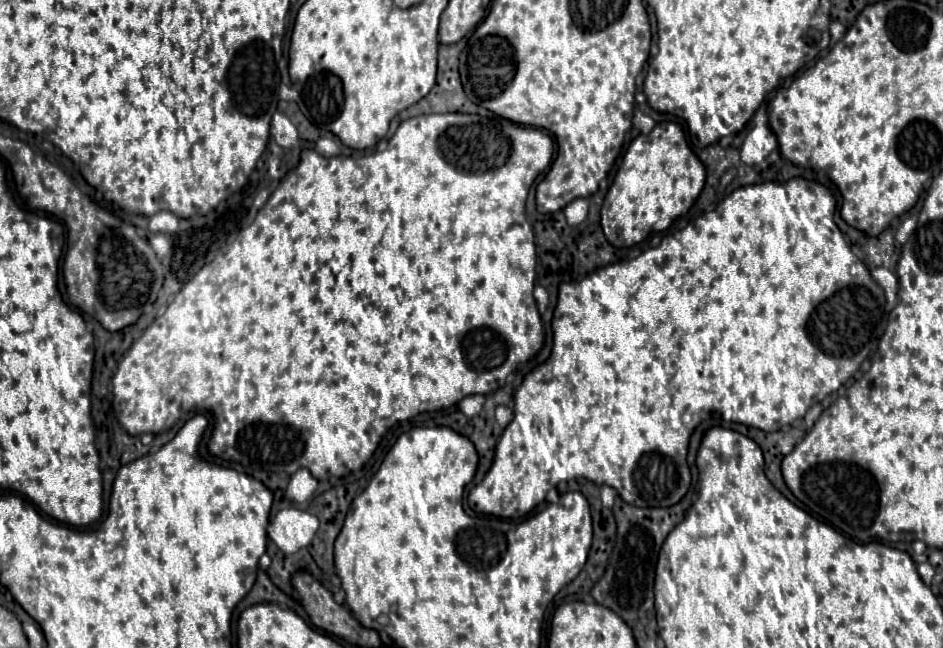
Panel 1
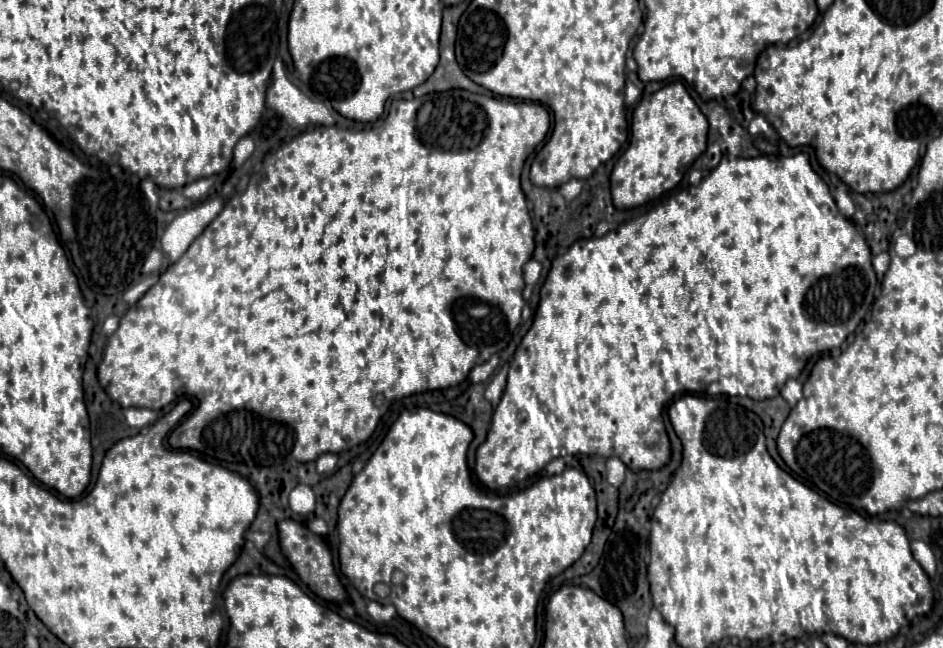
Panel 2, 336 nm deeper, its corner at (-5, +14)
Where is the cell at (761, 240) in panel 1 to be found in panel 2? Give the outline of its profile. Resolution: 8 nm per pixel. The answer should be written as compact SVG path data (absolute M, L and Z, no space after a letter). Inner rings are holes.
M798 153L792 157L724 157L716 169L712 169L696 187L676 191L666 203L656 205L646 215L620 225L616 231L606 233L598 239L576 241L566 255L552 261L552 269L540 289L540 305L534 323L522 343L518 345L508 371L508 385L500 403L494 409L488 439L476 451L476 475L490 487L508 487L516 477L542 469L550 459L564 455L602 455L620 457L622 463L632 471L656 471L670 463L672 445L664 425L664 405L678 393L698 395L740 395L750 399L772 399L778 397L788 379L796 379L810 357L838 349L850 333L858 329L862 321L870 317L878 281L872 269L872 253L866 245L864 235L854 227L852 221L838 213L836 201L830 187L810 167L808 155Z

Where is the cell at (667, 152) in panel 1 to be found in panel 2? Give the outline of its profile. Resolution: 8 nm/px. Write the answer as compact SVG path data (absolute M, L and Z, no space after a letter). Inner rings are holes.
M680 81L668 83L660 91L652 93L646 101L638 103L634 117L632 117L632 137L628 149L618 157L610 185L612 185L612 201L616 209L634 209L646 203L656 201L666 191L672 191L684 177L684 171L690 167L692 159L698 159L706 151L706 137L708 137L708 121L700 113L694 99L688 95L686 87Z

